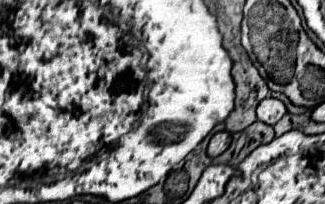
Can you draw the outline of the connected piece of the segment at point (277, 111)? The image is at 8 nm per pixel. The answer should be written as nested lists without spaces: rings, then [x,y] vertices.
[[[266,97],[258,105],[258,121],[268,123],[268,125],[276,125],[284,113],[286,113],[284,103],[280,99],[274,99],[274,97]]]

